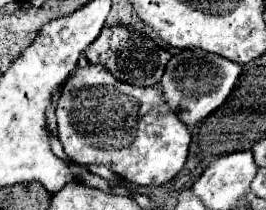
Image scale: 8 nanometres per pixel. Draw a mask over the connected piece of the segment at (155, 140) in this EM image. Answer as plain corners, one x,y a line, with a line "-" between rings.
100,64
78,68
66,80
58,100
56,118
58,118
58,138
70,160
80,162
84,166
104,164
120,178
138,186
160,186
164,182
170,182
182,170
188,156
190,132
182,124
178,114
166,106
160,90
156,86
134,88
132,84
124,84
116,80

